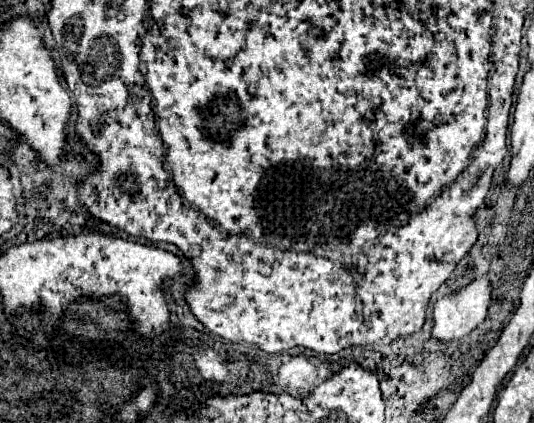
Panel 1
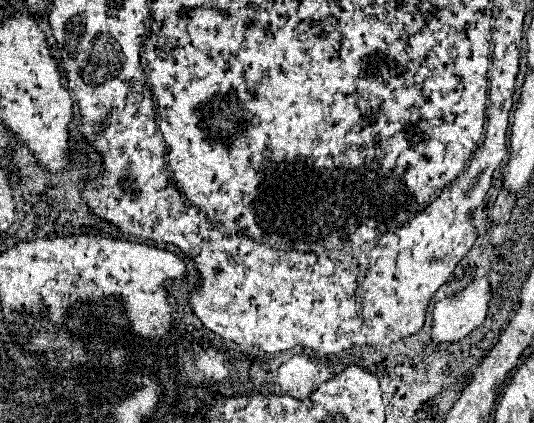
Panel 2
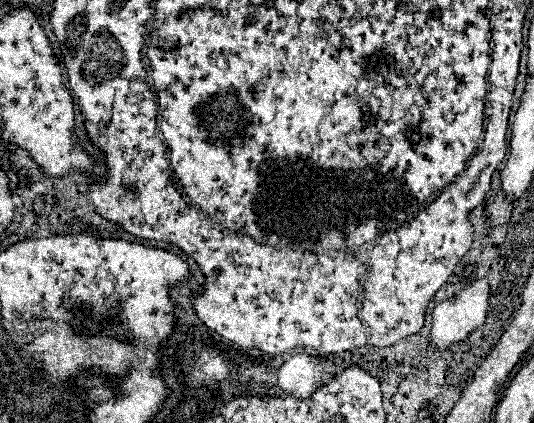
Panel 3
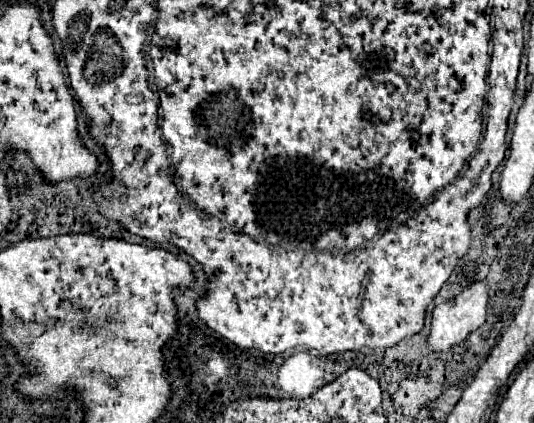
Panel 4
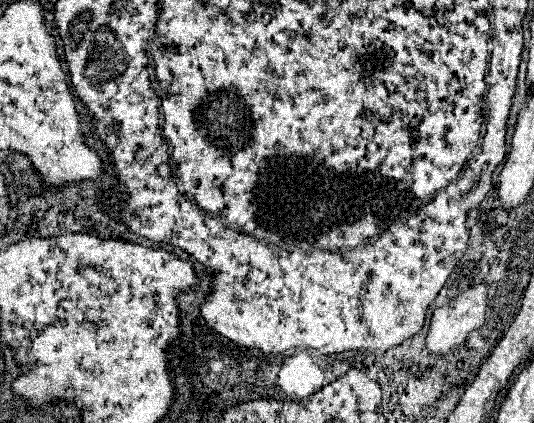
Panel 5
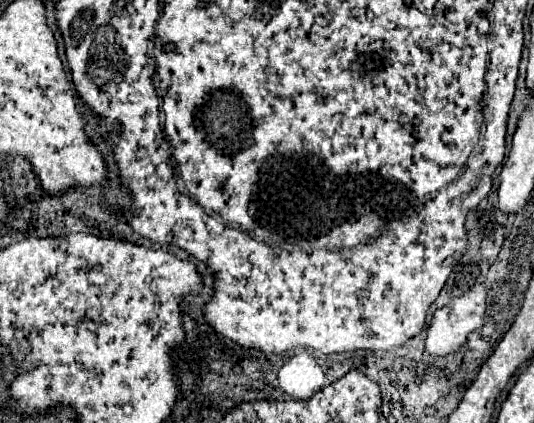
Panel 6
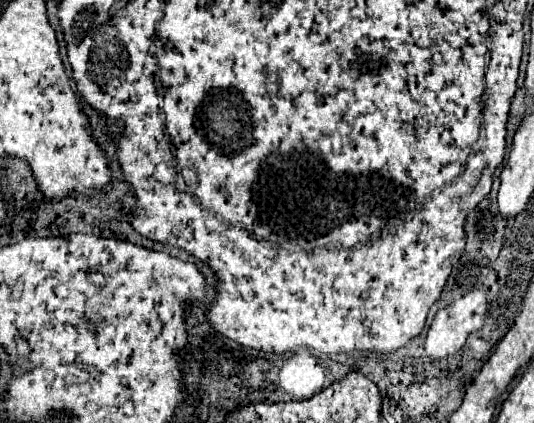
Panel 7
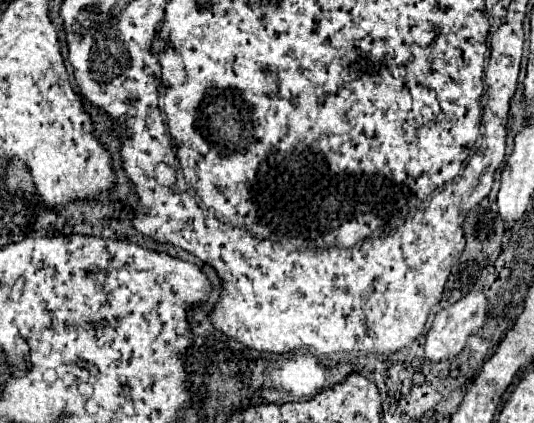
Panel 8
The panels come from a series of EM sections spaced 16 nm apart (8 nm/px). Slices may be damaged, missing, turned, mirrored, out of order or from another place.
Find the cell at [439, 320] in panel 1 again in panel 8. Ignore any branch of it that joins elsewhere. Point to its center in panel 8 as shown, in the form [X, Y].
[461, 319]

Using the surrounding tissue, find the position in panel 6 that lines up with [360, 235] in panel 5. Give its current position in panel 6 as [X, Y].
[360, 235]

